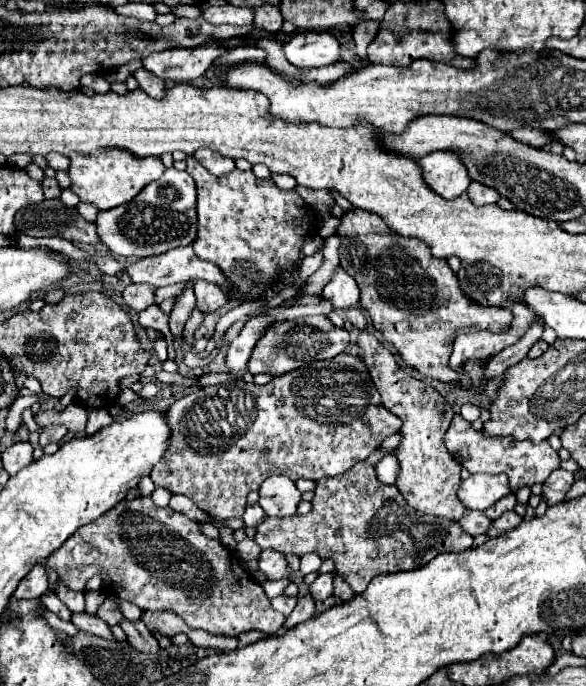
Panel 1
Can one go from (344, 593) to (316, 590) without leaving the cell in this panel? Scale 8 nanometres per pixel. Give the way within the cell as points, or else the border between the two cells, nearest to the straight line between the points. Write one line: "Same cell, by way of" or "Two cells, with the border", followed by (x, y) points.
Two cells, with the border (334, 597), (334, 583), (335, 576), (337, 574)

